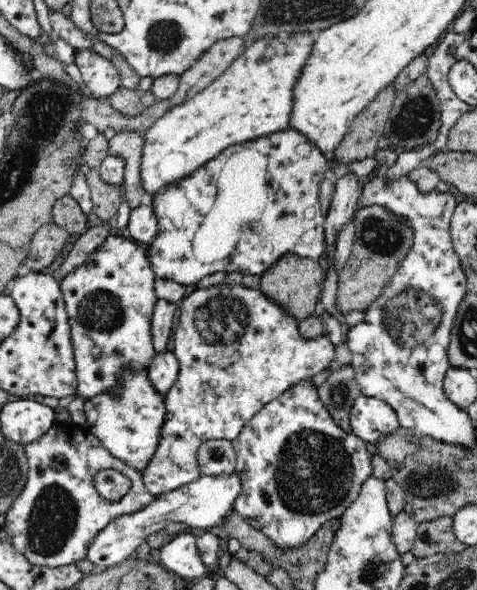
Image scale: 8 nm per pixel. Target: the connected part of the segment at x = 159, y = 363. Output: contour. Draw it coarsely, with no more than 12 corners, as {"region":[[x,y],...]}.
{"region":[[171,347],[155,353],[149,379],[165,396],[175,384],[179,361]]}

